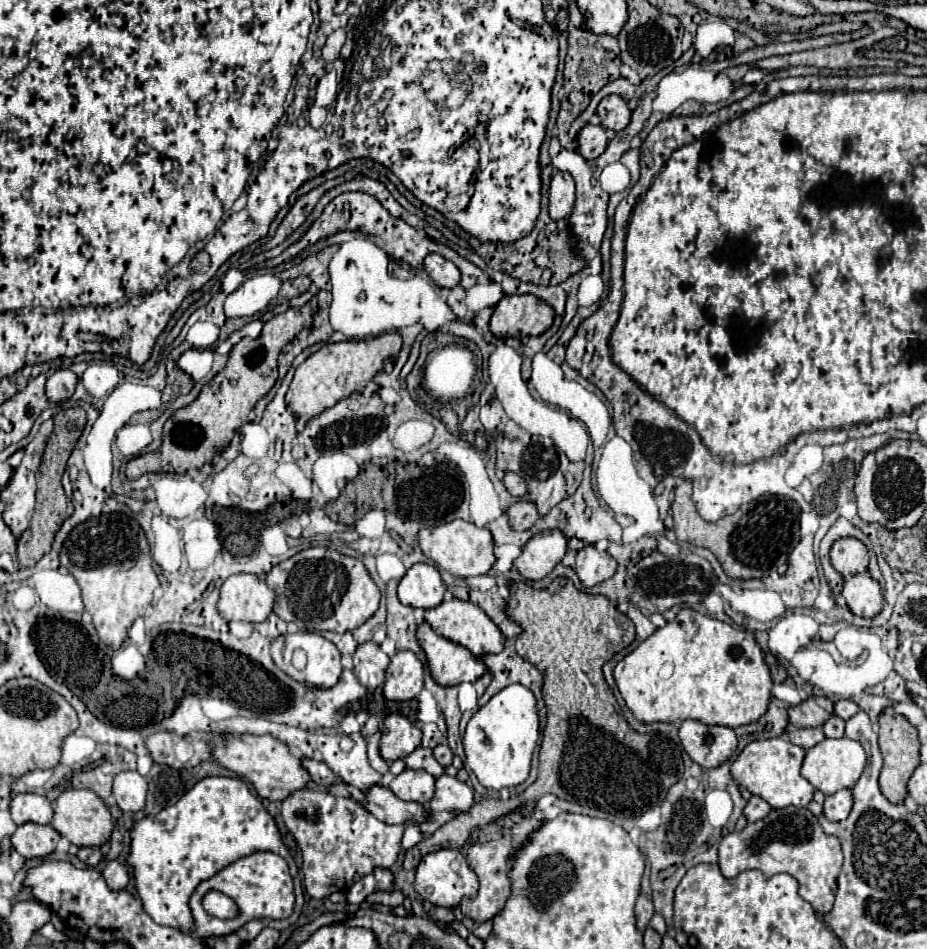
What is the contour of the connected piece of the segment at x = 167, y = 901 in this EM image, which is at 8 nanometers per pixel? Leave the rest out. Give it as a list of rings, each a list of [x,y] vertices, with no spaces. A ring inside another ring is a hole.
[[[209,776],[199,780],[177,804],[163,808],[157,816],[145,816],[143,820],[135,822],[131,828],[131,852],[127,862],[133,868],[135,890],[143,902],[145,912],[157,922],[171,928],[179,928],[181,932],[191,932],[185,928],[193,924],[189,898],[199,882],[209,880],[219,870],[229,866],[231,862],[259,852],[275,852],[285,860],[291,860],[287,846],[281,840],[281,832],[277,828],[275,818],[265,810],[265,806],[251,794],[249,786],[241,778],[227,778],[227,776]]]

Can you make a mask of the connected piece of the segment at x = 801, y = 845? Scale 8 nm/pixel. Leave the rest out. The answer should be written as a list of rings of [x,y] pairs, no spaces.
[[[795,806],[771,810],[763,820],[747,824],[743,832],[727,834],[719,846],[719,868],[725,878],[735,878],[745,870],[761,870],[765,876],[787,872],[799,882],[801,898],[819,914],[827,914],[833,908],[841,866],[843,852],[839,840],[827,836],[807,808]]]

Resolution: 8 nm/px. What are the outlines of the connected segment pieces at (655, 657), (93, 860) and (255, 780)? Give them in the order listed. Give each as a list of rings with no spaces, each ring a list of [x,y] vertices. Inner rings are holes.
[[[683,608],[673,622],[667,622],[665,628],[659,628],[653,636],[641,642],[637,650],[625,656],[615,666],[615,682],[627,708],[637,720],[643,720],[645,724],[653,722],[675,724],[685,720],[679,728],[679,738],[689,758],[701,764],[703,768],[719,768],[731,758],[731,754],[737,750],[737,736],[731,728],[759,720],[767,712],[773,688],[769,668],[753,634],[741,628],[733,628],[731,624],[721,622],[713,616],[699,614],[691,608]],[[733,648],[741,648],[741,656],[735,658],[731,654]]]
[[[79,848],[77,858],[81,862],[85,862],[87,866],[93,866],[95,868],[101,862],[101,848]]]
[[[219,736],[211,740],[213,758],[227,770],[233,770],[237,776],[245,776],[257,790],[261,798],[281,802],[297,790],[303,790],[309,782],[309,772],[303,768],[301,758],[293,756],[289,748],[273,736]]]

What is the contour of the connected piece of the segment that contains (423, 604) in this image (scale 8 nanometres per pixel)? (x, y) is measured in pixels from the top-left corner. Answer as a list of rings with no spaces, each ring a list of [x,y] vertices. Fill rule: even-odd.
[[[415,564],[401,578],[397,594],[403,604],[427,610],[427,608],[435,608],[443,602],[445,584],[435,566]]]

